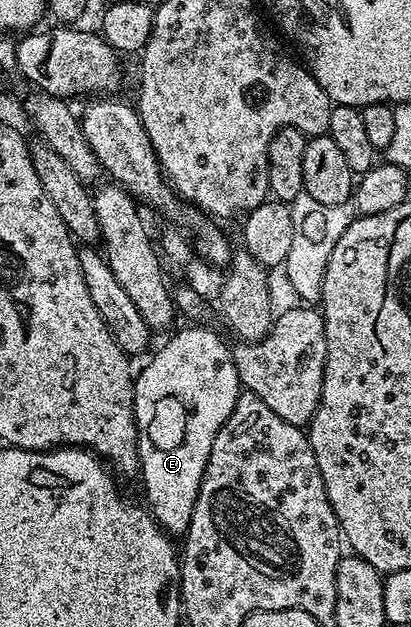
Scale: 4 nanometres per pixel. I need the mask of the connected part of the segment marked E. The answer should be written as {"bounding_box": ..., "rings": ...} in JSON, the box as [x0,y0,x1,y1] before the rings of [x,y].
{"bounding_box":[133,324,243,536],"rings":[[[201,324],[186,325],[189,327],[171,335],[165,346],[154,349],[153,359],[136,371],[133,384],[137,460],[139,478],[145,481],[144,501],[153,519],[170,536],[188,534],[211,444],[215,444],[219,428],[223,428],[243,392],[230,343],[225,343],[215,331],[197,325]]]}

